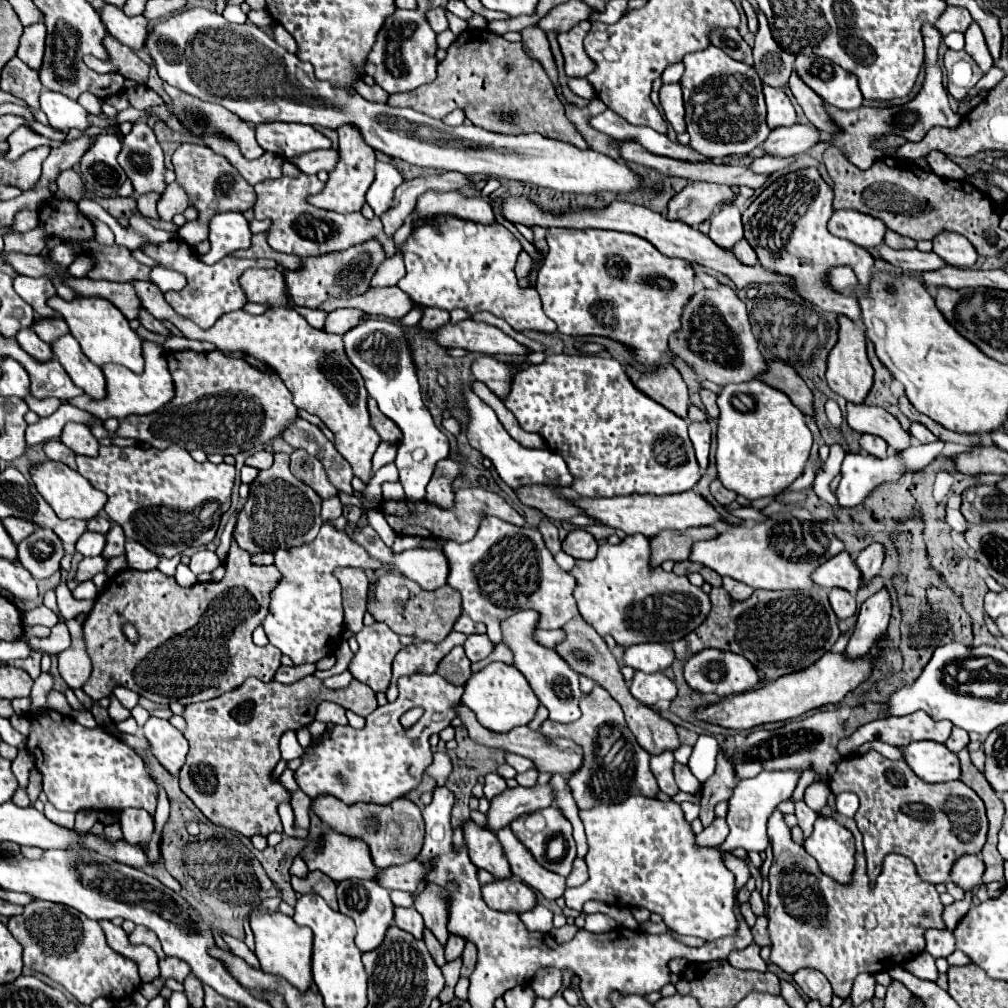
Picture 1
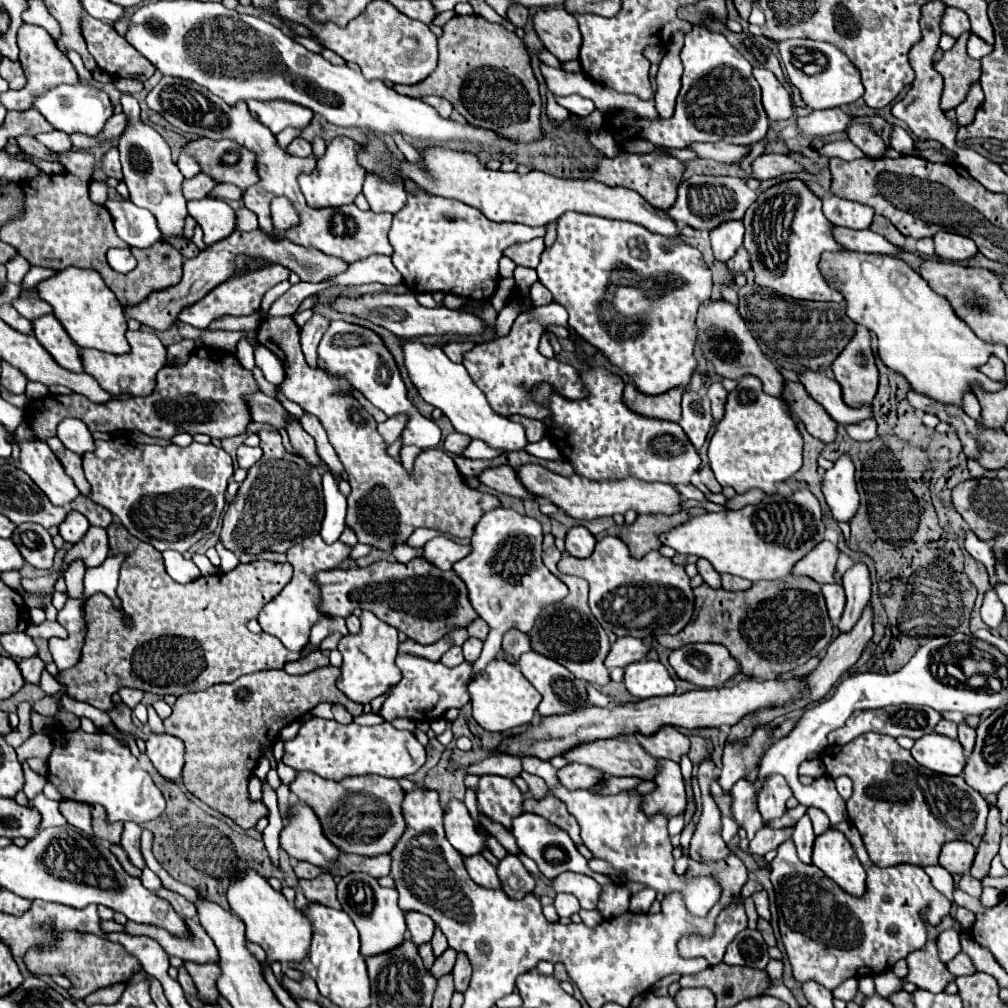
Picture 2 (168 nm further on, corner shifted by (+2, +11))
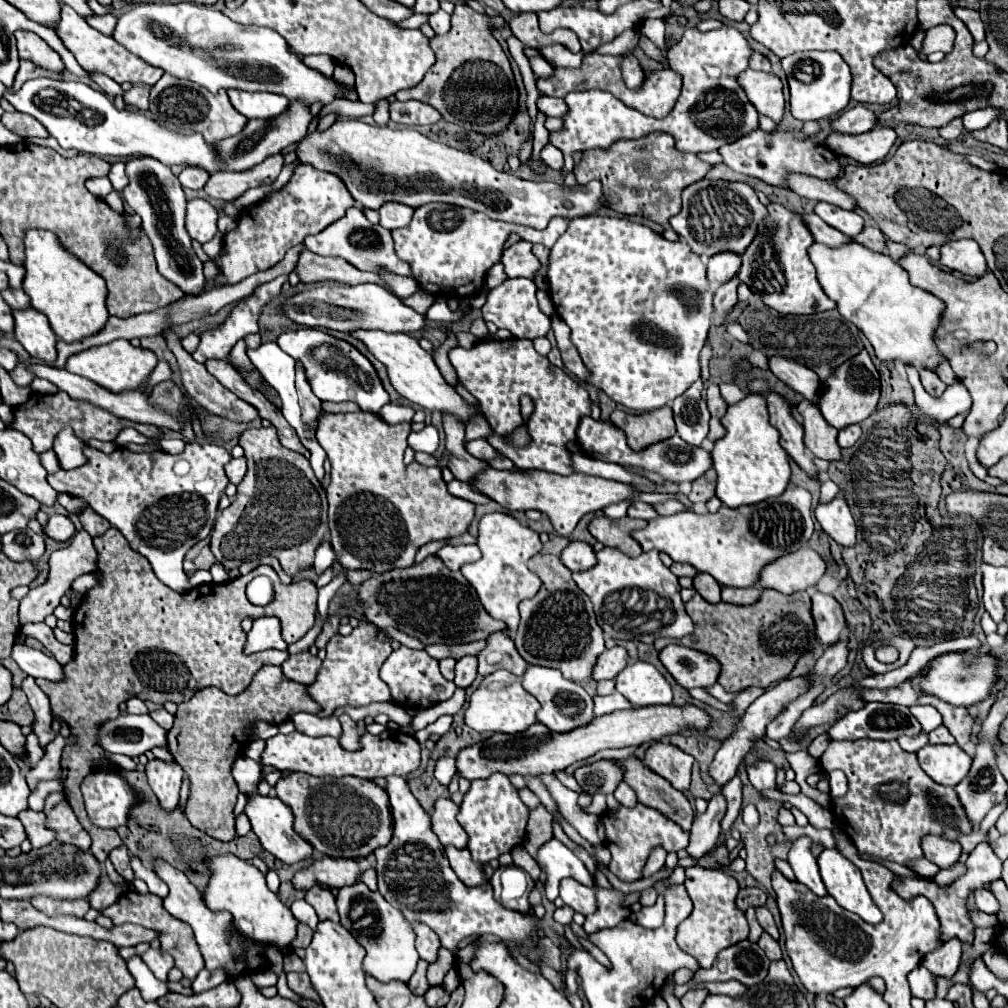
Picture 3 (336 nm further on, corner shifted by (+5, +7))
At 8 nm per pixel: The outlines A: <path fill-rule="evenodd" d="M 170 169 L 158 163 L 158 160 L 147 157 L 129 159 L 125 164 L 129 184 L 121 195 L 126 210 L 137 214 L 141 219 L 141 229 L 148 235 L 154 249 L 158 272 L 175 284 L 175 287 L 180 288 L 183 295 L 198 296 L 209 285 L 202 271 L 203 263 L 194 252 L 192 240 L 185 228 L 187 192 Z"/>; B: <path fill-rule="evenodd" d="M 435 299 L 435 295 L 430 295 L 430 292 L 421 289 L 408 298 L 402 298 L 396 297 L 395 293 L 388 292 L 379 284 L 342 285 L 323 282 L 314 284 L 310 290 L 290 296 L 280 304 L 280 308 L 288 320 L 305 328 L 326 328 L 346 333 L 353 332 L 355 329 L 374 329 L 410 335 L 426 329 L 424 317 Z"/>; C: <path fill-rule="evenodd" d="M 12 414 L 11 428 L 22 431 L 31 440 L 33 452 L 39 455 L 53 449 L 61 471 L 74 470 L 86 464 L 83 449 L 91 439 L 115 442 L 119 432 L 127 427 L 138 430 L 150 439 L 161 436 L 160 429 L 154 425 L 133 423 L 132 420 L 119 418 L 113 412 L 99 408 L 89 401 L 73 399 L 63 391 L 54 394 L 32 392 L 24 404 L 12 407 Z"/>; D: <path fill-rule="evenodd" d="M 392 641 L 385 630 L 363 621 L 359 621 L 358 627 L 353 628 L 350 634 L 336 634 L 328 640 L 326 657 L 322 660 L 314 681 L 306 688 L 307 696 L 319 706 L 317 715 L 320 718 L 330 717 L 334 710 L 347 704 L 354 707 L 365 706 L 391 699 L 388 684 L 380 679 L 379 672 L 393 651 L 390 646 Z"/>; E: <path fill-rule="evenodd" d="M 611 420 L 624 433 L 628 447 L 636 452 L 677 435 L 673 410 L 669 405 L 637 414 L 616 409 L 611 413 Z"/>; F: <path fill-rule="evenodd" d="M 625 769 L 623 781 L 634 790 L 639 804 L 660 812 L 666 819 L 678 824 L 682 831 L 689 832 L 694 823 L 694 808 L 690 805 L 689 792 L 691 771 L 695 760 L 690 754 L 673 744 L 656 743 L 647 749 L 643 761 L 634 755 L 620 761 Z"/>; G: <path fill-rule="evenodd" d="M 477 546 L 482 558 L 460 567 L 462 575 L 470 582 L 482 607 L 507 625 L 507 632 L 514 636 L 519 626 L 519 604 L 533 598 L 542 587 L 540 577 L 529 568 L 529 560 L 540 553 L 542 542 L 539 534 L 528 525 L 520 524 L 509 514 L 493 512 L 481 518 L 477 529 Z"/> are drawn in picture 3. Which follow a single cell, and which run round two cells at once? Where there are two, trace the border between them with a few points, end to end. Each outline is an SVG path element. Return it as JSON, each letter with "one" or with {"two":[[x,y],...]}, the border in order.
{"A":"one","B":{"two":[[398,299],[411,307],[424,316]]},"C":{"two":[[84,445],[65,426],[53,439],[53,448]]},"D":"one","E":"one","F":{"two":[[643,761],[649,769],[665,778],[684,793]]},"G":"one"}

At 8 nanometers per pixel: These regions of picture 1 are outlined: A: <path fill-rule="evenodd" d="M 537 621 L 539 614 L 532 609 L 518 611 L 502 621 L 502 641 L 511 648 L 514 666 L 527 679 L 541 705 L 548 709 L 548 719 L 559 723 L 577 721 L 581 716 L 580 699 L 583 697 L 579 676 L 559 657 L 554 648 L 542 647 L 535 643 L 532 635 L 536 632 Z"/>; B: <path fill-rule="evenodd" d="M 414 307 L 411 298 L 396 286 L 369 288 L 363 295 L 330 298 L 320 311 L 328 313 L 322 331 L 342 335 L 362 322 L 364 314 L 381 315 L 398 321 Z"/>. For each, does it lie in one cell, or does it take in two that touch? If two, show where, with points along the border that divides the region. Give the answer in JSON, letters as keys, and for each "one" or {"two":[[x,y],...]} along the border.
{"A":"one","B":{"two":[[328,313],[337,308],[348,307],[358,308],[363,314]]}}

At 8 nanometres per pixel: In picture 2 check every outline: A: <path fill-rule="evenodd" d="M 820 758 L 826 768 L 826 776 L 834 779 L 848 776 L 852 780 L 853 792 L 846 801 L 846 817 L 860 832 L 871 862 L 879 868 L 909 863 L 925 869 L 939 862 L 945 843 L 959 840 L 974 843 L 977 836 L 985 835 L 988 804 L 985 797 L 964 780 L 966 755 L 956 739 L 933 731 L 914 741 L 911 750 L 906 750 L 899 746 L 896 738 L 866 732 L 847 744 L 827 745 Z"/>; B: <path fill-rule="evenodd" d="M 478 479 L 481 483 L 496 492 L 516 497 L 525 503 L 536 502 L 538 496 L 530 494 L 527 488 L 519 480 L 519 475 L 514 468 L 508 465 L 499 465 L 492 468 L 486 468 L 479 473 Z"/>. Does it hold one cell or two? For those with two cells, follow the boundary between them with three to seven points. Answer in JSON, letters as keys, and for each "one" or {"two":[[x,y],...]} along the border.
{"A":{"two":[[910,750],[910,755],[921,765],[929,769],[951,775],[962,774]]},"B":"one"}

